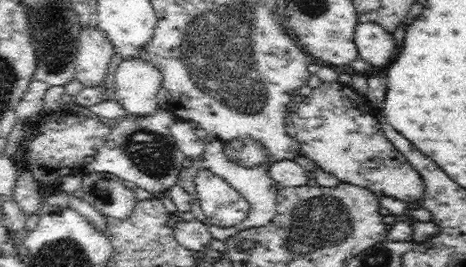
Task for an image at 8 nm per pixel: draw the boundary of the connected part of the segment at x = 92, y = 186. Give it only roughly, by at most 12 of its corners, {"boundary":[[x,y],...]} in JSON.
{"boundary":[[83,174],[83,200],[105,217],[126,219],[138,199],[123,179]]}

